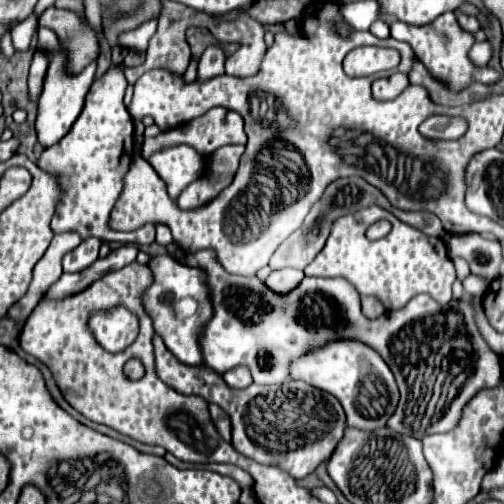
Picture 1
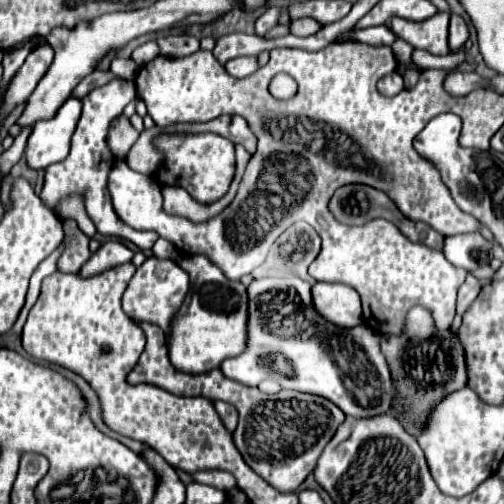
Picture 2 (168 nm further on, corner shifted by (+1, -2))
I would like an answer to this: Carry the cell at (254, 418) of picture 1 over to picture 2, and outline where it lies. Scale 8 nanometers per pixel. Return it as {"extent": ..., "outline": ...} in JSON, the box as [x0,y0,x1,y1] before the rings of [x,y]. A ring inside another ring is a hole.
{"extent":[129,323,345,491],"outline":[[[139,323],[147,335],[147,345],[139,357],[137,367],[129,375],[129,383],[151,383],[173,395],[183,397],[207,397],[211,401],[225,401],[237,407],[239,425],[233,431],[233,441],[243,455],[245,463],[261,475],[265,481],[281,491],[297,491],[305,477],[315,469],[317,459],[323,447],[331,441],[339,425],[345,421],[345,415],[335,403],[325,397],[299,393],[299,391],[279,391],[267,395],[257,387],[245,387],[227,379],[219,369],[191,375],[175,369],[169,361],[169,347],[165,333],[157,325]]]}

